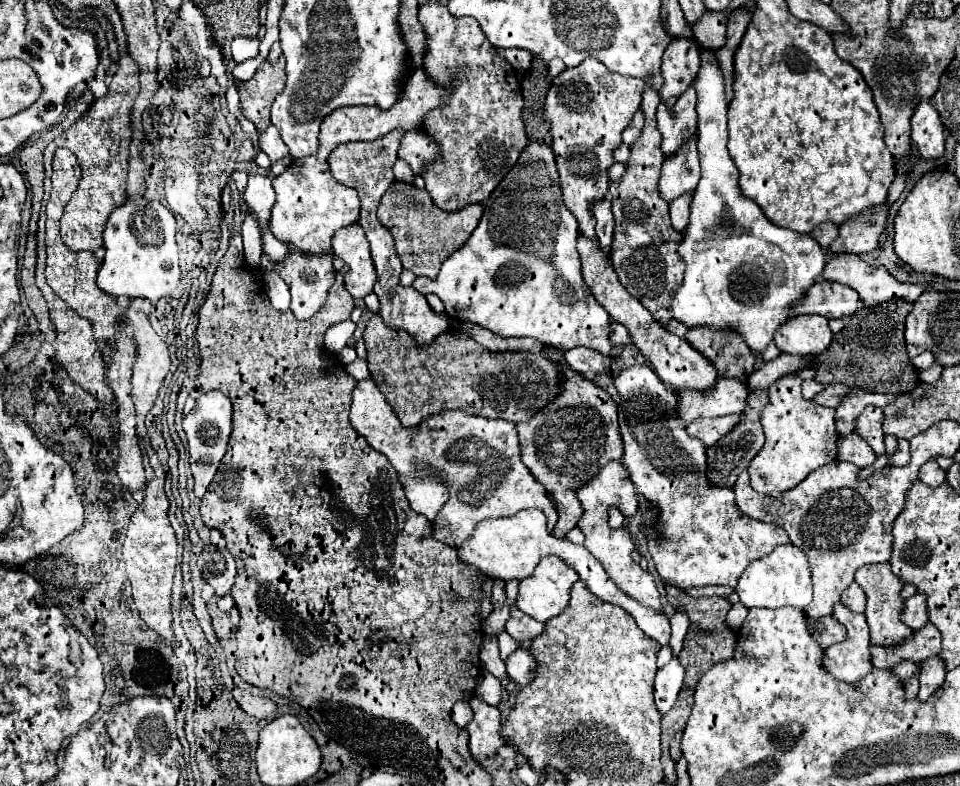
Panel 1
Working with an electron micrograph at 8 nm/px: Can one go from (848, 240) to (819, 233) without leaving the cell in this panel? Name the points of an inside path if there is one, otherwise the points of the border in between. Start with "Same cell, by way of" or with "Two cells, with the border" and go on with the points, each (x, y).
Two cells, with the border (825, 251), (828, 249), (828, 246), (830, 246), (830, 244), (839, 236), (839, 227)

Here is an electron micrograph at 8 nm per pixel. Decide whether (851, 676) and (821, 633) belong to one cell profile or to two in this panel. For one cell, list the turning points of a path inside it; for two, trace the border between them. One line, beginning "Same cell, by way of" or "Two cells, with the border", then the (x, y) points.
Two cells, with the border (825, 647), (830, 647), (847, 640), (846, 627), (843, 624), (837, 623), (837, 620), (834, 620), (832, 615)

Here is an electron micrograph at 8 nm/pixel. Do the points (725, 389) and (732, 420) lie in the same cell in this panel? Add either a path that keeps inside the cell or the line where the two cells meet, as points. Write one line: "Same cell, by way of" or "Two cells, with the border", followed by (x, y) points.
Two cells, with the border (686, 427), (689, 426), (693, 421), (699, 420), (700, 418), (740, 414)

